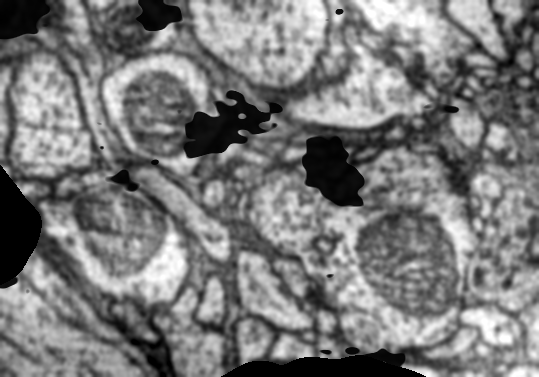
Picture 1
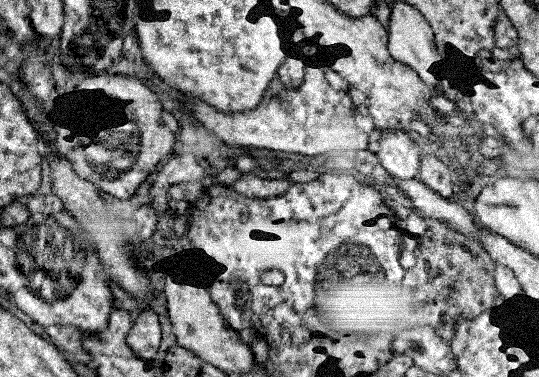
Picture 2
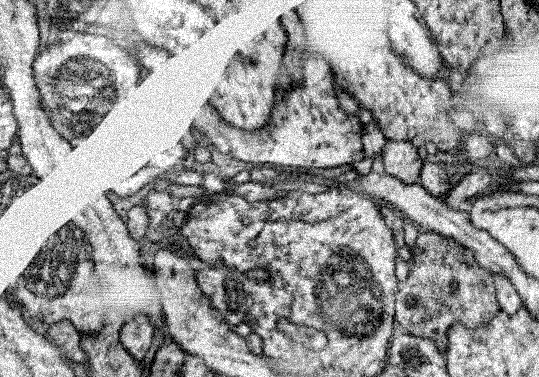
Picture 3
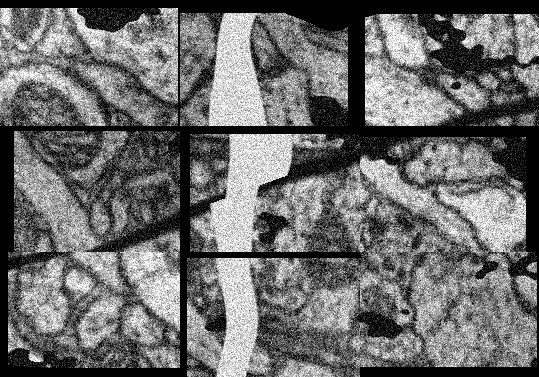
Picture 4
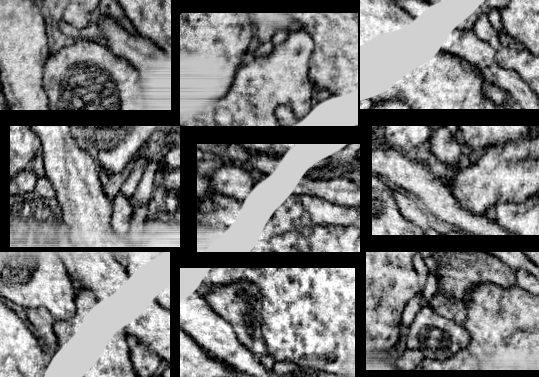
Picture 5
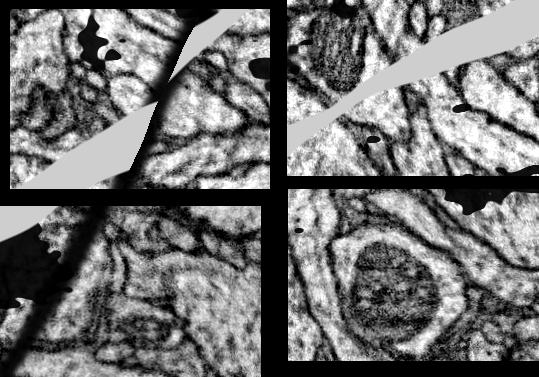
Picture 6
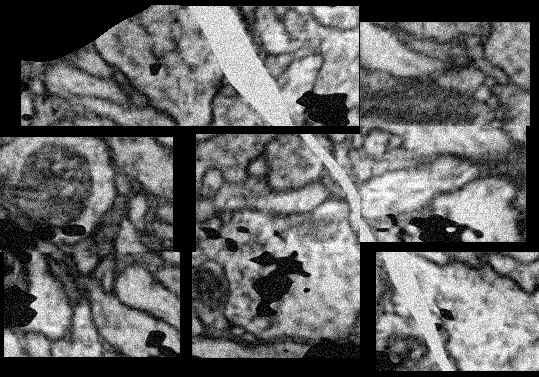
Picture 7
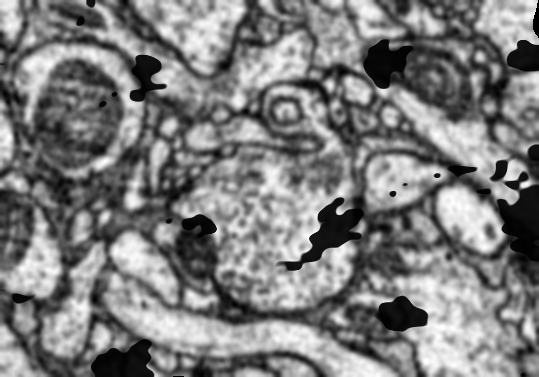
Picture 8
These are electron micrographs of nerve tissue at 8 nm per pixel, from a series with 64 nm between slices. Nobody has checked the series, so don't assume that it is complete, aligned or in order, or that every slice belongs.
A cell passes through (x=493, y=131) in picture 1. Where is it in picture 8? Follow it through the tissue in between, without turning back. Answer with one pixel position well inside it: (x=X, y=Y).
(x=391, y=117)

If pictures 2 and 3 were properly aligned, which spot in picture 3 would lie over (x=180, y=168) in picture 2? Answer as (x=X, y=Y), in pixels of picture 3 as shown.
(x=188, y=176)

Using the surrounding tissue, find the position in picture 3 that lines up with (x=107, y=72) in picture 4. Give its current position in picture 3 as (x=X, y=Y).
(x=153, y=46)

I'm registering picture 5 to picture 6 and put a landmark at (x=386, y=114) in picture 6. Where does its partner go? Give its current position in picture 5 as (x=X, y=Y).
(x=50, y=295)

